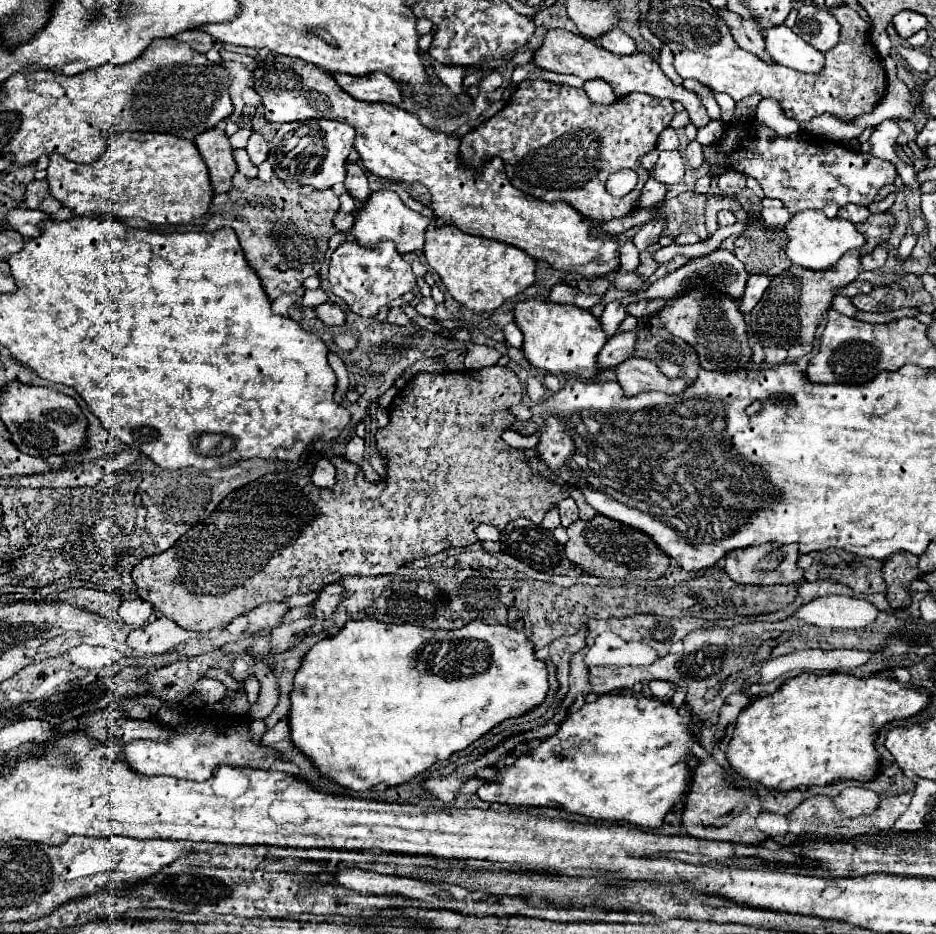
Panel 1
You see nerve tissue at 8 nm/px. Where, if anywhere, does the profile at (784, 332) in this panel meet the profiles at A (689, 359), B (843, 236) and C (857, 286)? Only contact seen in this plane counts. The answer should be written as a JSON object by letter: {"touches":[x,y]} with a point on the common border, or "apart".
{"A":"apart","B":{"touches":[837,262]},"C":{"touches":[845,285]}}

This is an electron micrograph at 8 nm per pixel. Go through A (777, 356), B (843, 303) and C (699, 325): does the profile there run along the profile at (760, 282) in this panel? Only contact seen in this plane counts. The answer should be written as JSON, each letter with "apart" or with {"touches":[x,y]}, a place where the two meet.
{"A":"apart","B":"apart","C":{"touches":[739,308]}}

